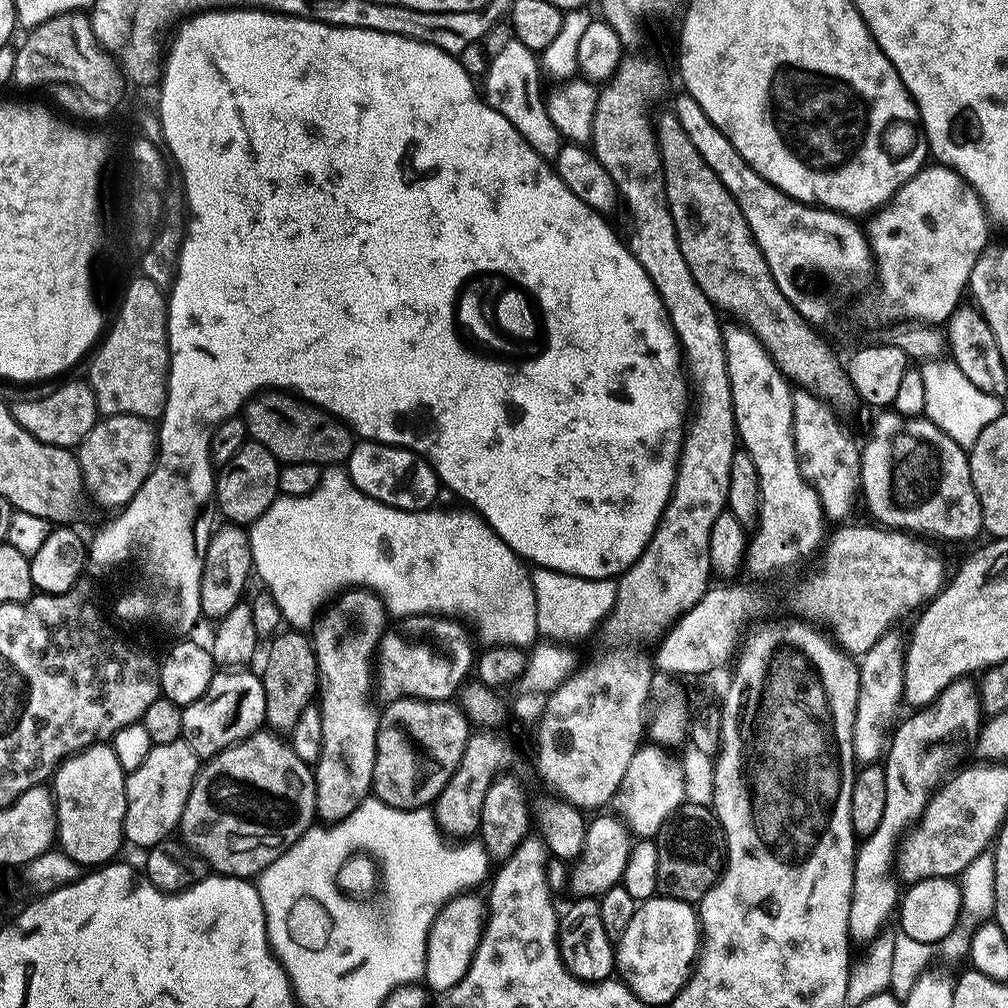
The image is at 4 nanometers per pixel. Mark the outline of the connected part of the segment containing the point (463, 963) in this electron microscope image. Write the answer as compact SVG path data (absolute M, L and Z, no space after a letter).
M476 894L453 896L440 913L434 918L426 946L426 966L424 980L433 993L446 994L470 970L470 962L478 950L480 940L484 937L486 904Z

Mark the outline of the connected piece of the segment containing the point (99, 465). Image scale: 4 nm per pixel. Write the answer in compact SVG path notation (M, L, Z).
M105 416L97 419L90 434L86 434L78 446L80 473L84 475L87 495L111 510L129 504L156 465L157 447L158 432L151 420L143 420L140 416Z

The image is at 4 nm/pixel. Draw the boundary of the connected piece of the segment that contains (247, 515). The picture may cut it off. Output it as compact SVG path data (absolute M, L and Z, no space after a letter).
M248 440L241 444L239 450L223 465L217 473L215 503L229 523L241 526L251 525L266 512L280 494L278 478L281 465L278 460L260 443Z

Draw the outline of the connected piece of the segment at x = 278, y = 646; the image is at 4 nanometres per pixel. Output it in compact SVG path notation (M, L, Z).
M284 630L271 637L268 648L268 661L264 664L262 679L266 690L267 727L276 734L291 733L292 727L302 718L308 704L317 699L320 687L320 671L316 665L316 649L303 631Z

